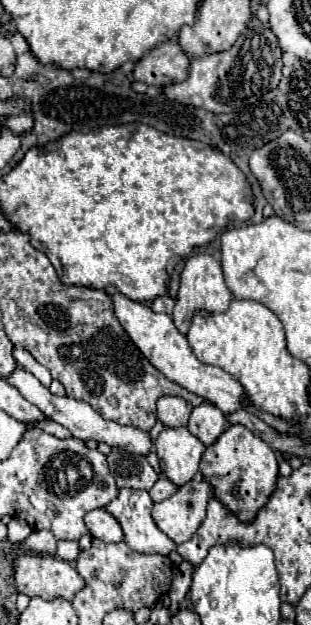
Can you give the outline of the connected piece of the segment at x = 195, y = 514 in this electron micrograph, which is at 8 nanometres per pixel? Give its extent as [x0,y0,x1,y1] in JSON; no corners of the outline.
[152,479,212,545]

